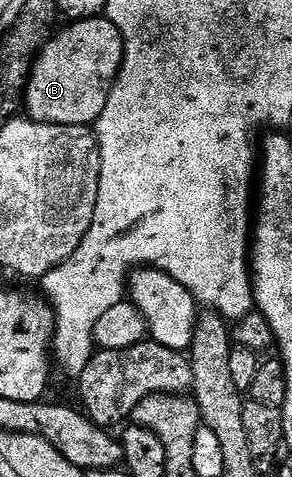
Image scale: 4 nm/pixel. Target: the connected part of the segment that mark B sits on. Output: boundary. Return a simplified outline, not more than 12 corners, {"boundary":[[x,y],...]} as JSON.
{"boundary":[[106,18],[76,20],[40,50],[25,112],[94,125],[123,64]]}

